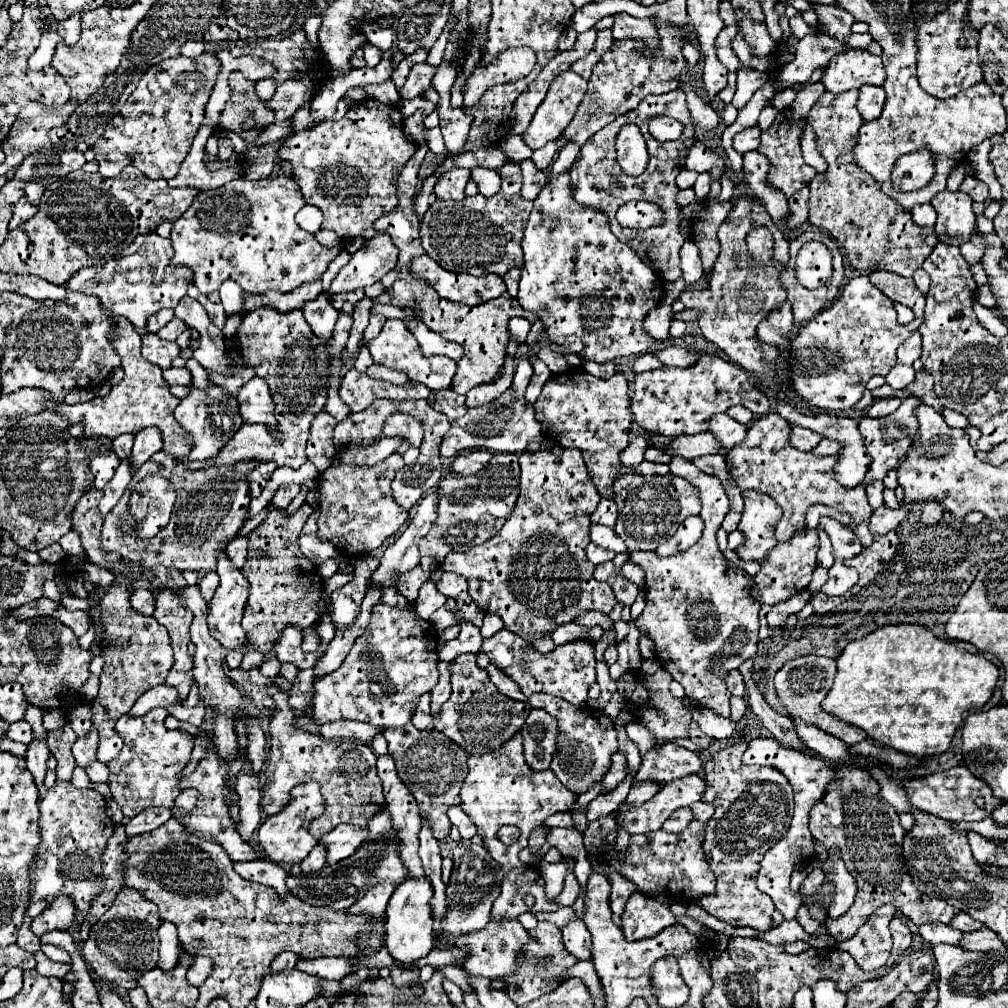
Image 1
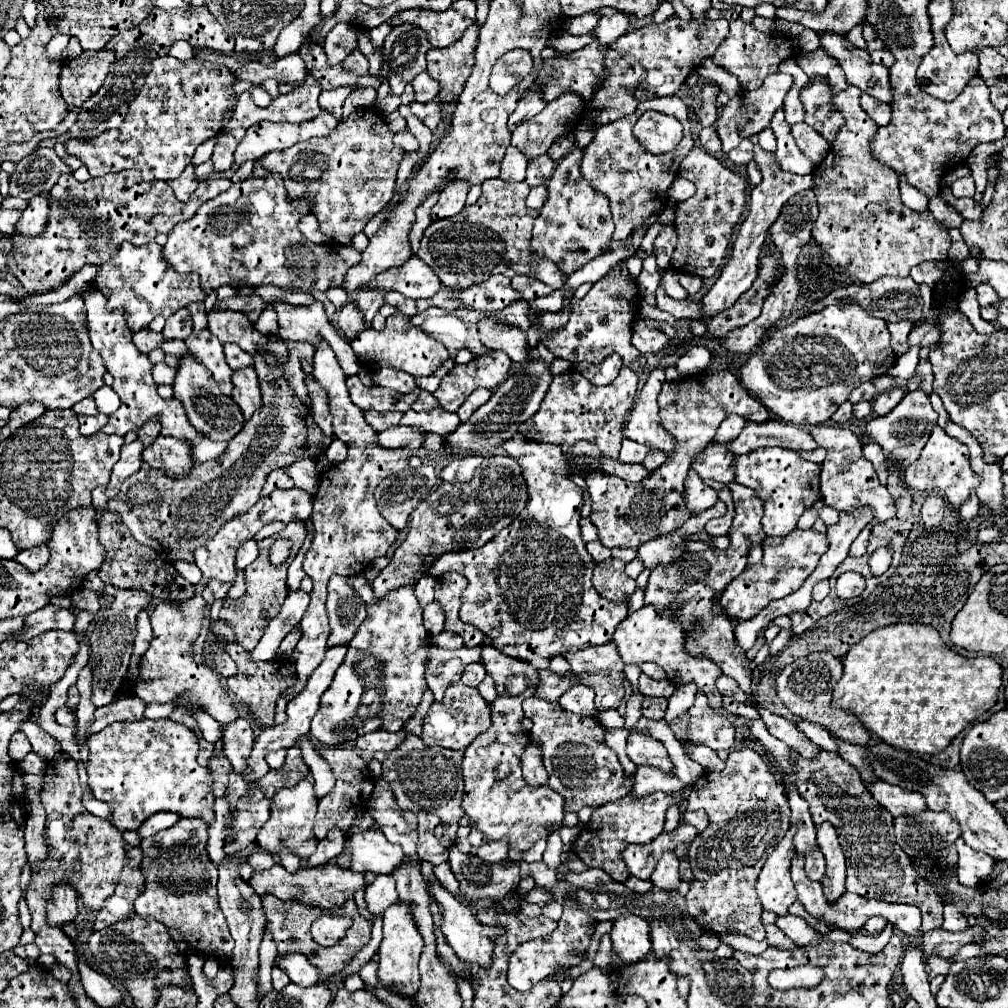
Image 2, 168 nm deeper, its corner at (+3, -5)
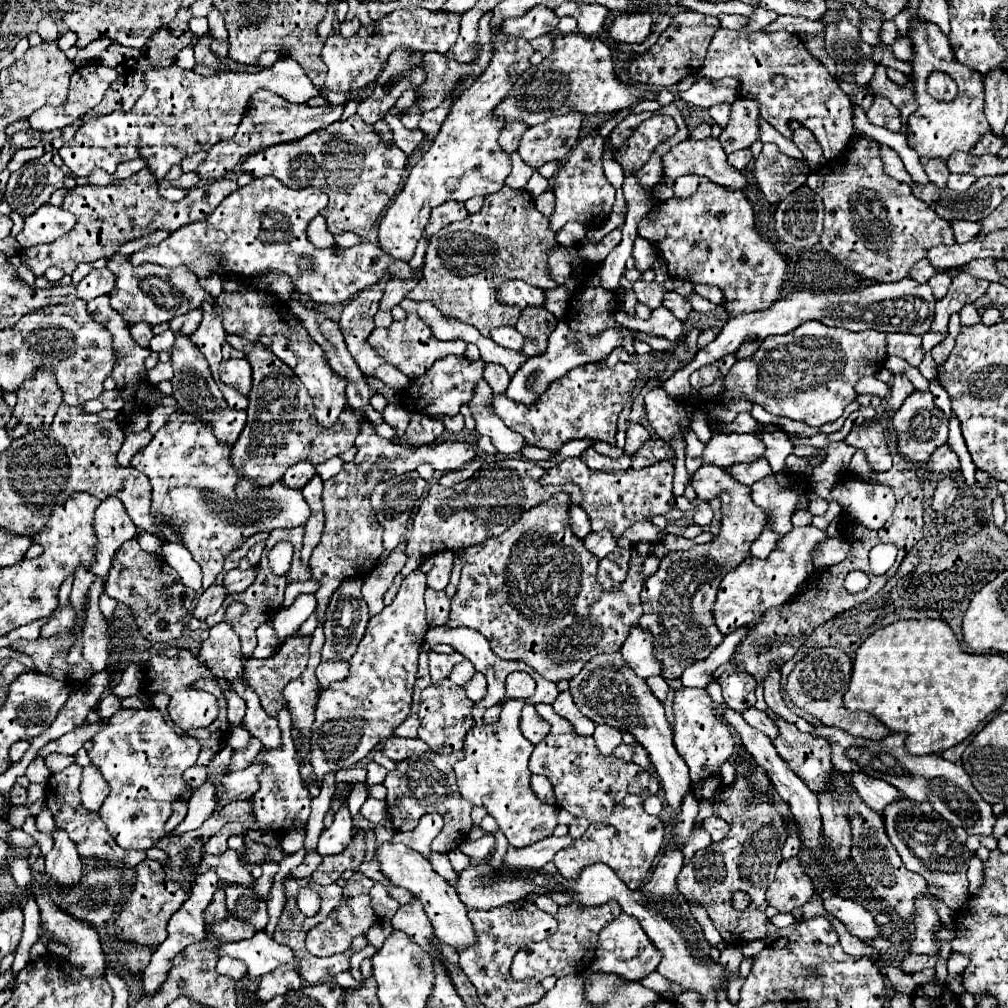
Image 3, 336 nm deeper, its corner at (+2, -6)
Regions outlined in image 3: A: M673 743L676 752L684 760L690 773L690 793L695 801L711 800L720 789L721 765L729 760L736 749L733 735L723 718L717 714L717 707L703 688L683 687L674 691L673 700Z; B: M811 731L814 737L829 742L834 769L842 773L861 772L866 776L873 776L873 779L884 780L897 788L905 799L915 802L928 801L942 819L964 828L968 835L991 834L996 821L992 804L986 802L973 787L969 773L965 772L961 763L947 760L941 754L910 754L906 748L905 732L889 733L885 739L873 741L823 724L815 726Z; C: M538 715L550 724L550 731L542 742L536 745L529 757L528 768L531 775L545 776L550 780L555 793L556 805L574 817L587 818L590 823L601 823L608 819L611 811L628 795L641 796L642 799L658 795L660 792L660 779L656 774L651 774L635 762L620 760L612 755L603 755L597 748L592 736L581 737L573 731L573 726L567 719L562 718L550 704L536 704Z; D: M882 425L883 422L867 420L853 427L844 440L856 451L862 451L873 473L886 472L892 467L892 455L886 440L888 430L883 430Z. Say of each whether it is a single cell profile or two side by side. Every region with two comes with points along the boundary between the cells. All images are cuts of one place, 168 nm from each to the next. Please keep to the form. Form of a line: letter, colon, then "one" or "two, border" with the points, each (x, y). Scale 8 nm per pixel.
A: one
B: one
C: one
D: one

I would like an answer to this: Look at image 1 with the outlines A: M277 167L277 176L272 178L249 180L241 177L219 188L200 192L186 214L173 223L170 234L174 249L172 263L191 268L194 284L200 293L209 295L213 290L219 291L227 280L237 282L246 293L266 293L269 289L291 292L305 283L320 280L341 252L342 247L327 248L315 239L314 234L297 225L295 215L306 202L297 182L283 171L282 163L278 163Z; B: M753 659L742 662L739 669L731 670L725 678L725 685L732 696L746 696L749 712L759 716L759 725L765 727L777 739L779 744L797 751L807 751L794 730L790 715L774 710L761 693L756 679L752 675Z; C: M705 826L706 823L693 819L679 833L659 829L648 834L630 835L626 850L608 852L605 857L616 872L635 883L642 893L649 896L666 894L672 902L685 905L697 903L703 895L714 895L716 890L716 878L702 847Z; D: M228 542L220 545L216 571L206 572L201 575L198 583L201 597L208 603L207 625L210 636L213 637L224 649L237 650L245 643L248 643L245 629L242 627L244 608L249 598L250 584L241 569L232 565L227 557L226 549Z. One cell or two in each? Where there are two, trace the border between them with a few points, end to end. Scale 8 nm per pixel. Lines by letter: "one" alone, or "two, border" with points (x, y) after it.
A: one
B: two, border (738, 669), (744, 682), (746, 696)
C: one
D: two, border (216, 571), (219, 583), (208, 603)

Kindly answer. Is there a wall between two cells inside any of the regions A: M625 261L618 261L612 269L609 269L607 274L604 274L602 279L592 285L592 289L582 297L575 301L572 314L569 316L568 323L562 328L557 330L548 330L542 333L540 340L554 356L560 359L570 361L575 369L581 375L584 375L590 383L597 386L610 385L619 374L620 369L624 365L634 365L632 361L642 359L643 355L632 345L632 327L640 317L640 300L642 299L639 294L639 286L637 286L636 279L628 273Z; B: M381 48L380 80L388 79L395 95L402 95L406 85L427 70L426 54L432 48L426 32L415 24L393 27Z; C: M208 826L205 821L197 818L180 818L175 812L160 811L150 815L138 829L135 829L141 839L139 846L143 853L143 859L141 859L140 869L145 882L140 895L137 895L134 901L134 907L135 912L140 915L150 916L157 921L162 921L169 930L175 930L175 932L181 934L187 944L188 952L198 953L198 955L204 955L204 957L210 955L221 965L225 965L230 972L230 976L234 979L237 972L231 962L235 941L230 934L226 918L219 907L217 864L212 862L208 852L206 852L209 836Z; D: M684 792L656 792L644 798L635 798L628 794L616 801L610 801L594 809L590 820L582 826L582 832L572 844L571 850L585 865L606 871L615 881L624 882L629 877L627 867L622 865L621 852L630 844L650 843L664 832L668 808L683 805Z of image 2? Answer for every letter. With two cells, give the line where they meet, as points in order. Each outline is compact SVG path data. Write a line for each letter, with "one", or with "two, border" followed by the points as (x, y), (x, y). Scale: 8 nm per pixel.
A: two, border (624, 364), (621, 358), (613, 353), (599, 363), (581, 361), (575, 366)
B: one
C: two, border (180, 819), (168, 828), (163, 828), (141, 839)
D: one

